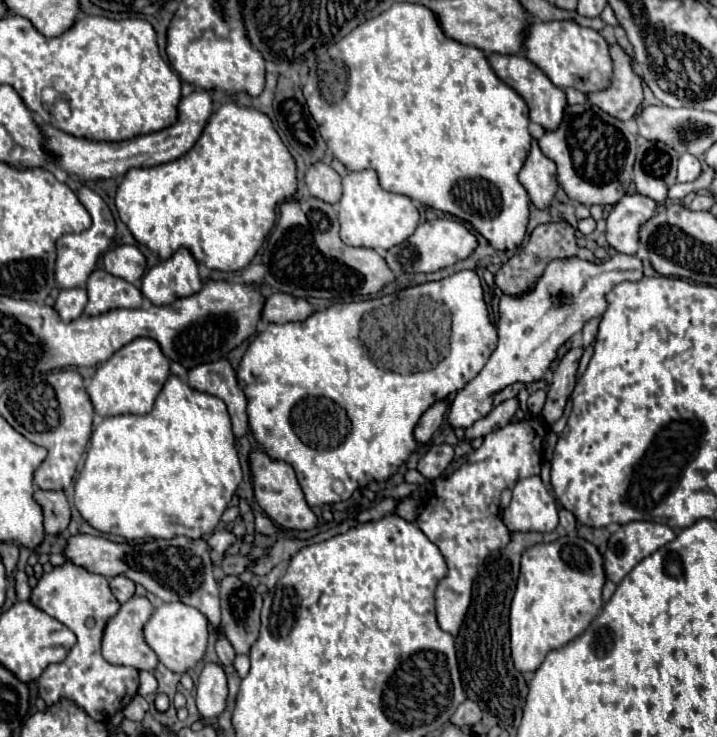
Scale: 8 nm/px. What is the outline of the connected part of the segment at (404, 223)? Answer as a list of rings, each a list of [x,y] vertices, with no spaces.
[[[373,169],[355,171],[343,177],[343,197],[339,201],[341,241],[351,247],[391,249],[401,241],[407,241],[419,225],[419,211],[405,195],[389,193],[381,189],[377,173]]]

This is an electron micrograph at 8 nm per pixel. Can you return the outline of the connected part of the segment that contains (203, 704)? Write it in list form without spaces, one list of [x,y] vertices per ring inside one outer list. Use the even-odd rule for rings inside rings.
[[[205,663],[197,681],[197,709],[203,717],[219,717],[227,699],[227,675],[221,665]]]

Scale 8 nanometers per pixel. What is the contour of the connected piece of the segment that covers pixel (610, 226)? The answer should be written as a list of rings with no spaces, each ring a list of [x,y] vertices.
[[[625,195],[607,217],[607,243],[627,255],[635,255],[639,249],[639,229],[657,211],[653,199],[641,195]]]

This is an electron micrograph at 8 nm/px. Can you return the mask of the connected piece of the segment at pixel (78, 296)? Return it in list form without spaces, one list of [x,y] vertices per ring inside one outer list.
[[[75,287],[75,289],[63,289],[59,293],[55,309],[61,315],[61,319],[65,323],[69,323],[69,321],[77,319],[83,313],[85,305],[87,305],[87,291]]]

